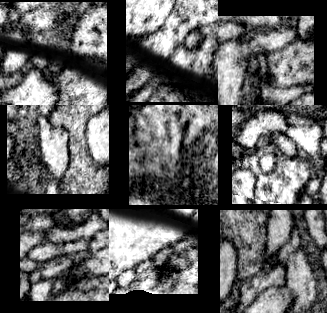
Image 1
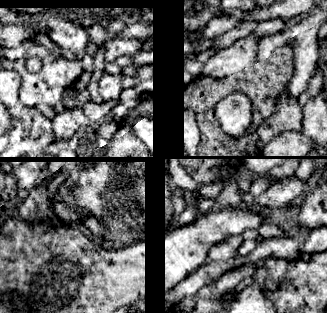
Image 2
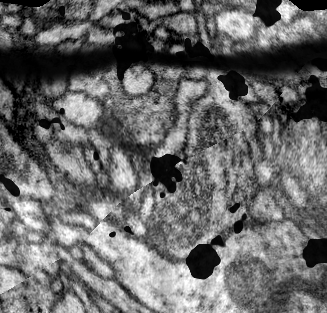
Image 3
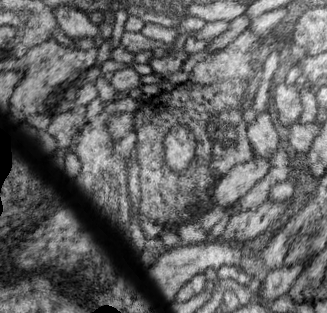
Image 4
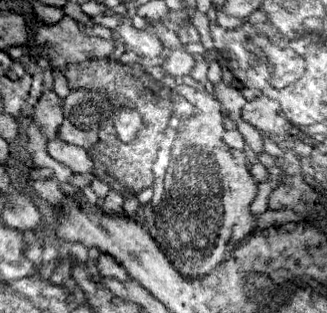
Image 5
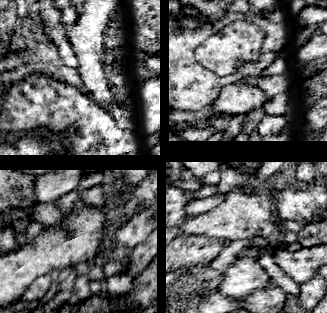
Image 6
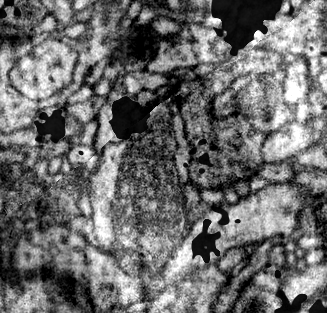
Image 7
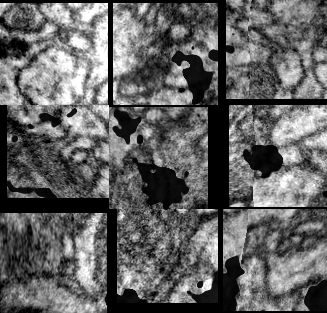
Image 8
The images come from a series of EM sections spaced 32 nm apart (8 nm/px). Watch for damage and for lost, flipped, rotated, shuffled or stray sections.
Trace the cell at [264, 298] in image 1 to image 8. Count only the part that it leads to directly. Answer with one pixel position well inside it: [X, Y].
[314, 116]

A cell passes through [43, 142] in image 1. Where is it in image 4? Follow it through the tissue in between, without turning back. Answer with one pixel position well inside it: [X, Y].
[125, 146]

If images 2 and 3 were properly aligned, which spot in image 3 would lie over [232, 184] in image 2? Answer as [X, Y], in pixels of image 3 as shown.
[116, 150]

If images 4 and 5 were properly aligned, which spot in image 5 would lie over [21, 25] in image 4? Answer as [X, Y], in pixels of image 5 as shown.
[294, 14]

